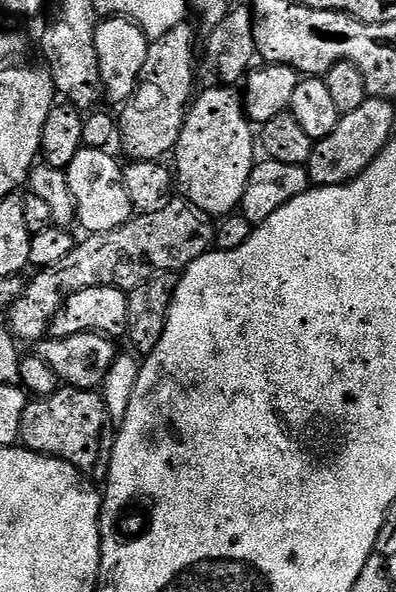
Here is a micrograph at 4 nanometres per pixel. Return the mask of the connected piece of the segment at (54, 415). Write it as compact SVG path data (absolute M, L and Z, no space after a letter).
M62 386L51 396L39 396L27 403L20 444L41 456L68 462L87 480L102 482L110 471L110 449L114 447L115 435L115 425L97 391Z

